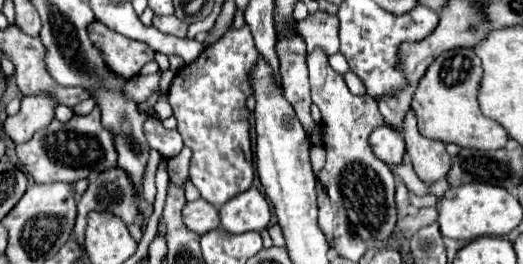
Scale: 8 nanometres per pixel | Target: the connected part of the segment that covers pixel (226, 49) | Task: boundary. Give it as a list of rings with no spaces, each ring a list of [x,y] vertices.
[[[248,26],[240,30],[230,30],[224,34],[222,40],[204,48],[204,52],[192,62],[176,72],[174,82],[168,90],[168,100],[174,110],[174,118],[178,120],[178,132],[188,148],[192,148],[190,160],[190,180],[200,190],[202,198],[214,206],[222,206],[236,194],[248,190],[254,180],[254,166],[252,166],[252,148],[250,148],[250,112],[246,108],[246,98],[252,94],[248,74],[252,64],[256,62],[258,50],[254,46],[252,34]]]

